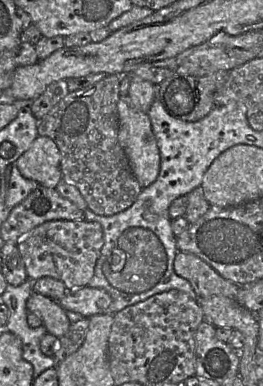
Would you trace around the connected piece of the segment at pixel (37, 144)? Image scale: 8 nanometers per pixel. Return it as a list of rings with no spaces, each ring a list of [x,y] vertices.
[[[38,135],[31,146],[17,160],[23,177],[34,180],[43,187],[55,188],[62,179],[61,154],[49,137]]]

